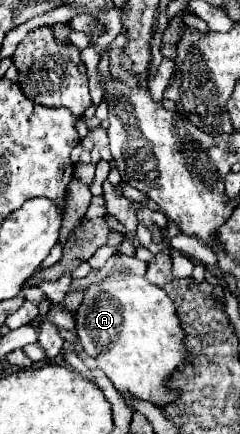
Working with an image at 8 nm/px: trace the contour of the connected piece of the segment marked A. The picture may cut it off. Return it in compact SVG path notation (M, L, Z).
M121 269L113 277L105 277L99 283L93 283L85 289L83 301L75 311L75 329L85 353L93 355L99 361L101 371L113 381L115 389L123 393L131 393L141 399L149 399L155 405L165 405L175 399L165 387L165 379L183 365L189 355L183 347L183 329L179 327L179 319L175 315L173 301L167 297L163 289L153 285L141 275L133 275L129 269Z

